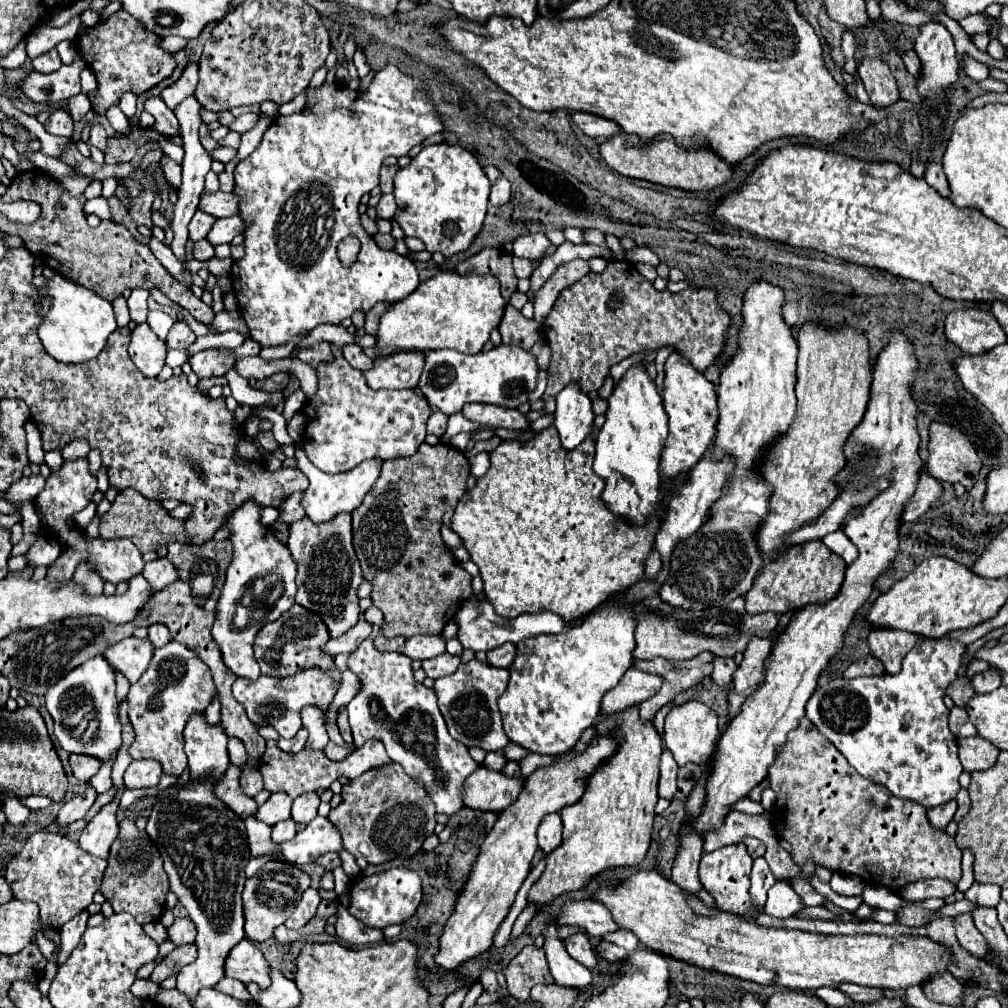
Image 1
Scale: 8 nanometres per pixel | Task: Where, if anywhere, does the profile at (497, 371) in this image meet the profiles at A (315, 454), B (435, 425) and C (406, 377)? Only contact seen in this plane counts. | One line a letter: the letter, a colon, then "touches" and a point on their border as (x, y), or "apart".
A: touches (426, 400)
B: touches (441, 412)
C: touches (421, 370)

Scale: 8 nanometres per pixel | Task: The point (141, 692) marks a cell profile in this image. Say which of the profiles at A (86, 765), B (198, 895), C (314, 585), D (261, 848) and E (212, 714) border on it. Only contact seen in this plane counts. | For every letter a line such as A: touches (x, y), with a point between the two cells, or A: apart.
A: apart
B: touches (184, 739)
C: apart
D: apart
E: touches (209, 704)

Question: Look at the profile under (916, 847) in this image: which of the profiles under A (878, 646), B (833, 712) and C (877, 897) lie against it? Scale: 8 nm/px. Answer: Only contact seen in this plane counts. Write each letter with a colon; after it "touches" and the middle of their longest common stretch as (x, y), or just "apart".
A: apart
B: touches (855, 769)
C: touches (882, 886)

